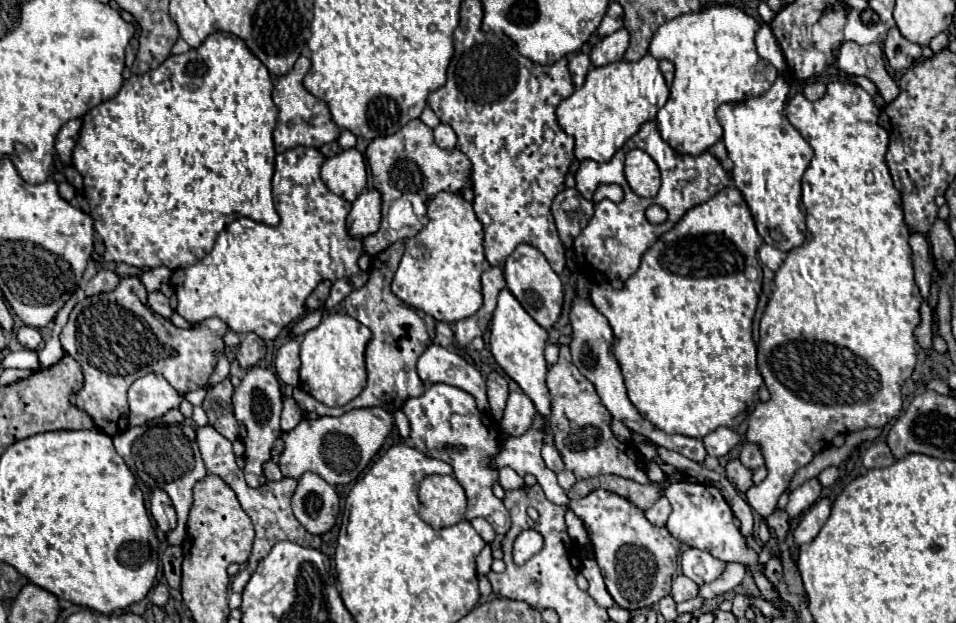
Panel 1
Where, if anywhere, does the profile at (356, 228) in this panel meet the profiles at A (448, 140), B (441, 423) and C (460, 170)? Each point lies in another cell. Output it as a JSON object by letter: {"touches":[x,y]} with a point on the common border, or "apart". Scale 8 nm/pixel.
{"A":"apart","B":"apart","C":{"touches":[380,213]}}

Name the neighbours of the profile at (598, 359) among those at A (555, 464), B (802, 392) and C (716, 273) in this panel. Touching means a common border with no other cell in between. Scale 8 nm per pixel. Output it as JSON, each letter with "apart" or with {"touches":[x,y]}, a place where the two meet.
{"A":"apart","B":{"touches":[704,448]},"C":{"touches":[625,384]}}

